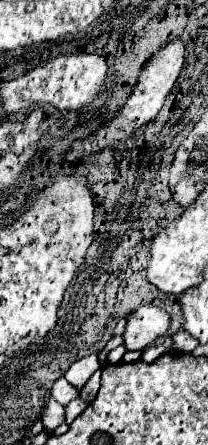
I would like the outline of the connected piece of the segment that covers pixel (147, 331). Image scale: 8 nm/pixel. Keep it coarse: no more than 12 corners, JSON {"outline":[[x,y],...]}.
{"outline":[[139,306],[127,316],[123,344],[145,350],[167,334],[169,314]]}

